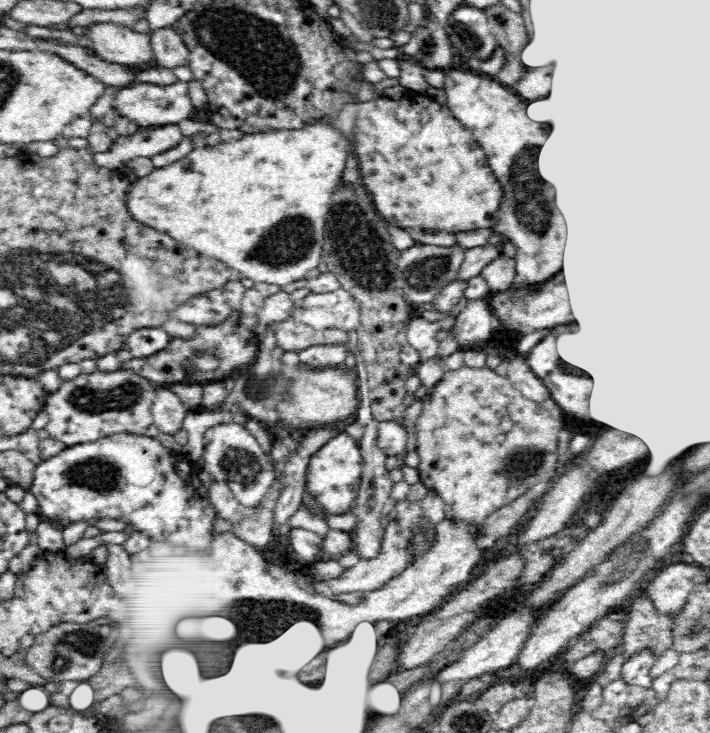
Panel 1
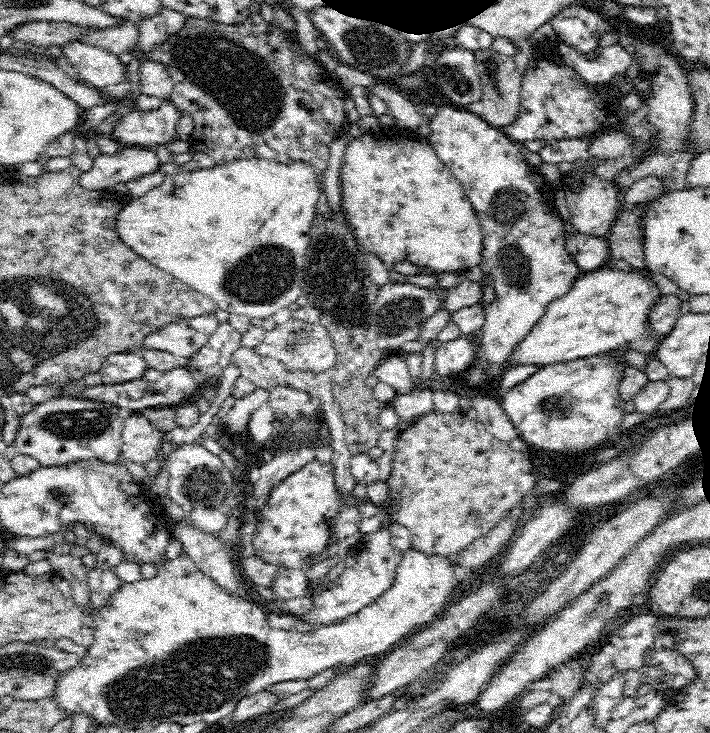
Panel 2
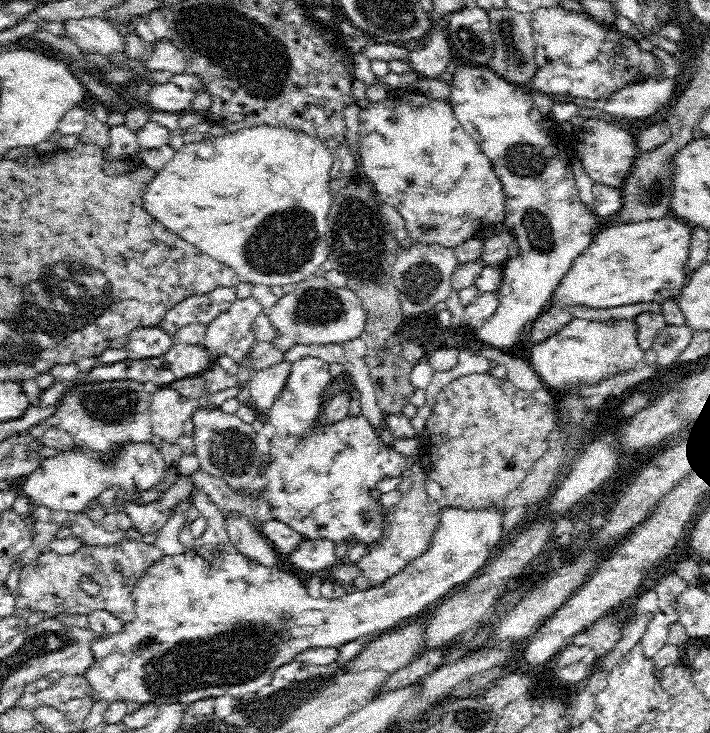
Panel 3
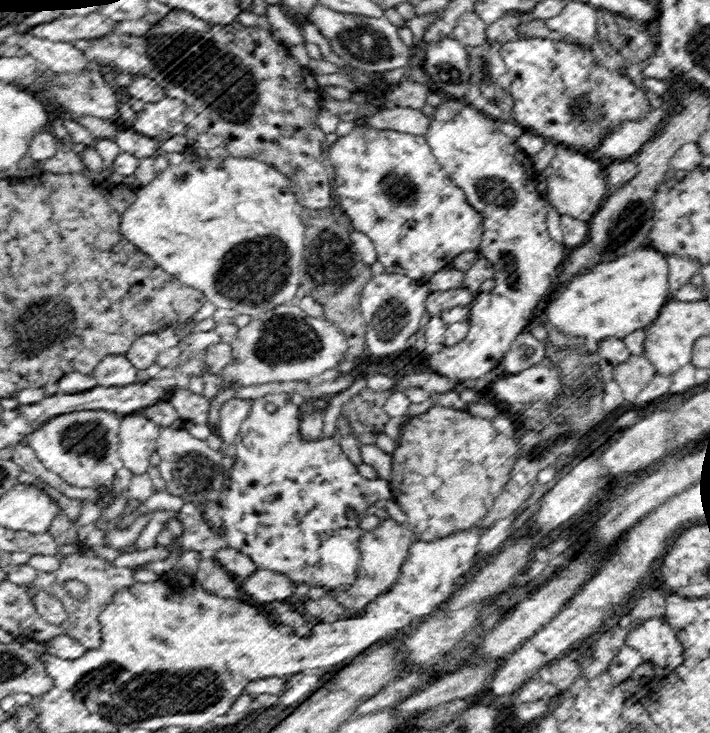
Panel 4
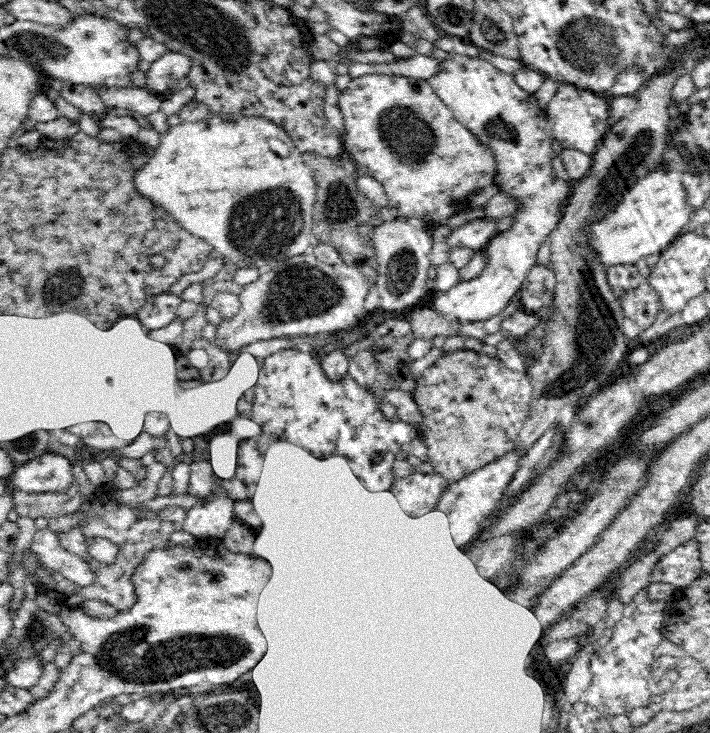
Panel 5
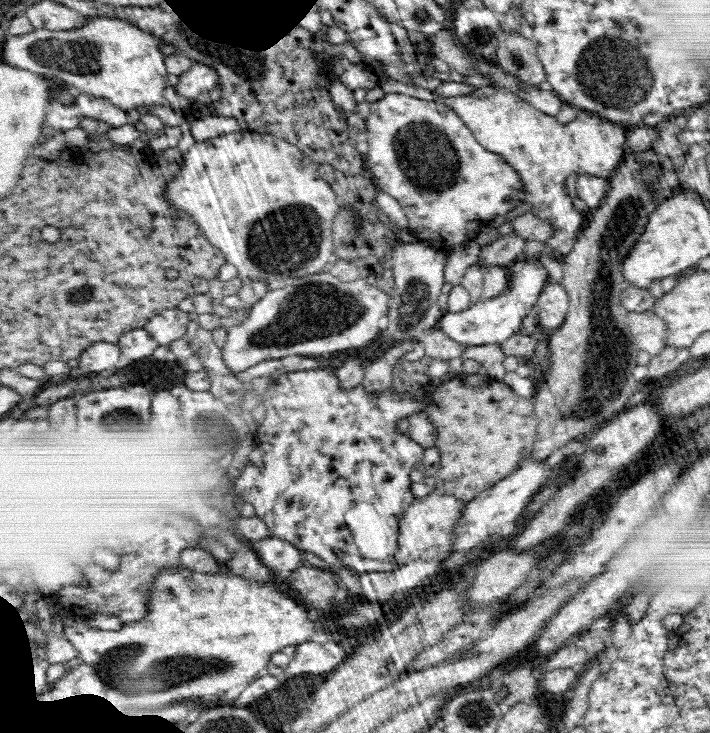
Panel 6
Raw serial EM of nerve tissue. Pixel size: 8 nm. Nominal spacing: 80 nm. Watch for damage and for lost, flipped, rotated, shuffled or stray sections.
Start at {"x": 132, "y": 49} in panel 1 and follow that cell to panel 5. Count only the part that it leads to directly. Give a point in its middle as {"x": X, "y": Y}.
{"x": 27, "y": 8}

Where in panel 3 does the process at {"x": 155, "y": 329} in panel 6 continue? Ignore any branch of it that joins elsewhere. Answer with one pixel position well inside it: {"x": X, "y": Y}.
{"x": 201, "y": 309}

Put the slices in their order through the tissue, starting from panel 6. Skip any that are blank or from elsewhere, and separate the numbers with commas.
6, 5, 4, 3, 2, 1

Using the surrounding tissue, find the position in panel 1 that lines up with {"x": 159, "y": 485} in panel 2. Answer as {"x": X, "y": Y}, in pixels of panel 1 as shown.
{"x": 191, "y": 457}

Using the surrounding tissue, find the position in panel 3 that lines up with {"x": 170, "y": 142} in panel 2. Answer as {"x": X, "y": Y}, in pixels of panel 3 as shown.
{"x": 186, "y": 114}

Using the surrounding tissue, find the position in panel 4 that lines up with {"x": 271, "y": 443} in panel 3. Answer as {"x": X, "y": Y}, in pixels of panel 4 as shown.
{"x": 239, "y": 472}

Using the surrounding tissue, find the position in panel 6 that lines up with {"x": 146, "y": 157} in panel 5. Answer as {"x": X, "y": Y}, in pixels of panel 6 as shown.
{"x": 166, "y": 170}

